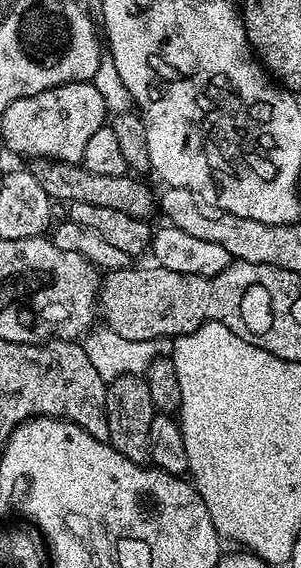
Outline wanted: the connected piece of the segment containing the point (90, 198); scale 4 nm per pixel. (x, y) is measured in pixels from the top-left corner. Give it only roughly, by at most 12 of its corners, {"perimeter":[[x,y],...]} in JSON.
{"perimeter":[[32,159],[53,201],[102,205],[150,220],[157,199],[128,173],[101,177],[78,163]]}

